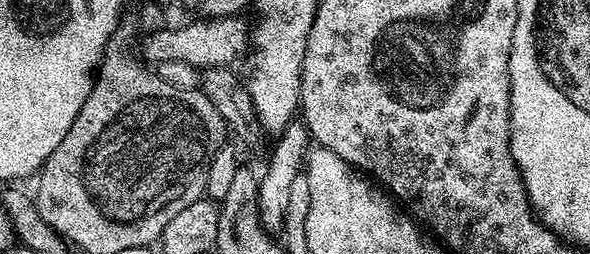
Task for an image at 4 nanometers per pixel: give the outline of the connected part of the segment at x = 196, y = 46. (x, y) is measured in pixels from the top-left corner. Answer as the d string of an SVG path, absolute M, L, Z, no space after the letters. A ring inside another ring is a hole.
M238 16L231 18L207 18L199 20L200 22L190 22L187 26L174 27L174 24L170 24L164 30L151 30L144 38L144 46L146 42L146 54L151 58L149 61L154 64L162 61L186 61L197 68L209 66L229 67L238 57L241 59L248 50L248 26L246 30L246 26L241 20L242 18Z

